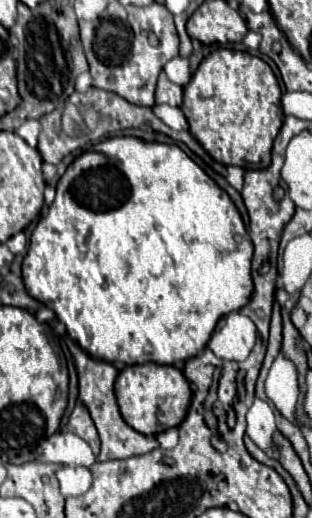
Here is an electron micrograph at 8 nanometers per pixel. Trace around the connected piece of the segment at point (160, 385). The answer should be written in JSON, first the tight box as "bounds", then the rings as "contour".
{"bounds":[116,365,192,437],"contour":[[[130,365],[116,379],[116,399],[124,421],[142,435],[156,437],[166,429],[178,427],[188,413],[192,389],[184,373],[172,365]]]}

